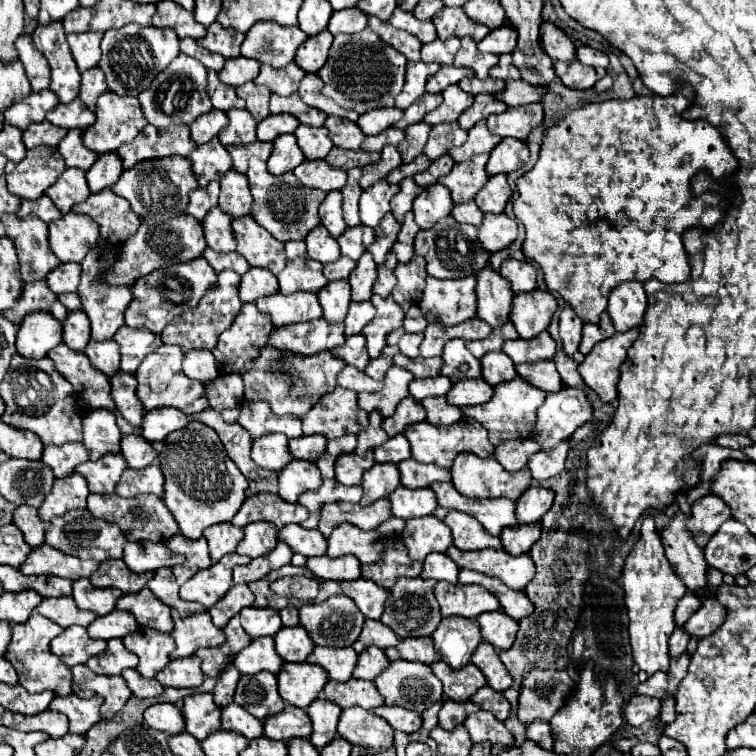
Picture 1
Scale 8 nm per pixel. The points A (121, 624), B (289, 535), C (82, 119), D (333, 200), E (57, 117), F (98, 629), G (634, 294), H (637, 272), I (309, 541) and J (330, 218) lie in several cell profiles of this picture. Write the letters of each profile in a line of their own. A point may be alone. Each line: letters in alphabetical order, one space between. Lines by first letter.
A F
B I
C E
D J
G
H

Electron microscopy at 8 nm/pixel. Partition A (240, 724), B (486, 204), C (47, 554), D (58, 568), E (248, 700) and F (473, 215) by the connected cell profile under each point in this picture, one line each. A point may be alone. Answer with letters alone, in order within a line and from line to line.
A
B
C D
E
F

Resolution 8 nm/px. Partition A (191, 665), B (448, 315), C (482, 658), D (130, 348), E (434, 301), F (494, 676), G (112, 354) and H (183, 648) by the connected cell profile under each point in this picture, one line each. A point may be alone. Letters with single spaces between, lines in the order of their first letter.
A
B E
C F
D
G
H

